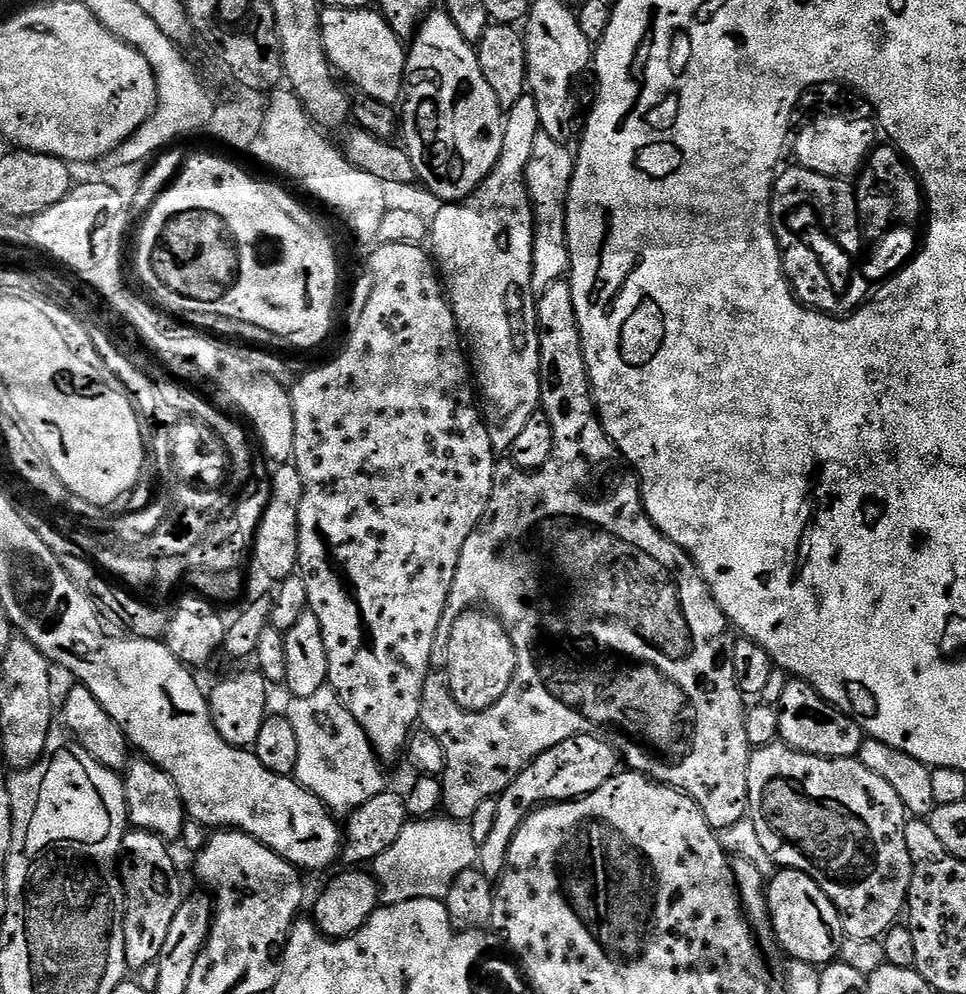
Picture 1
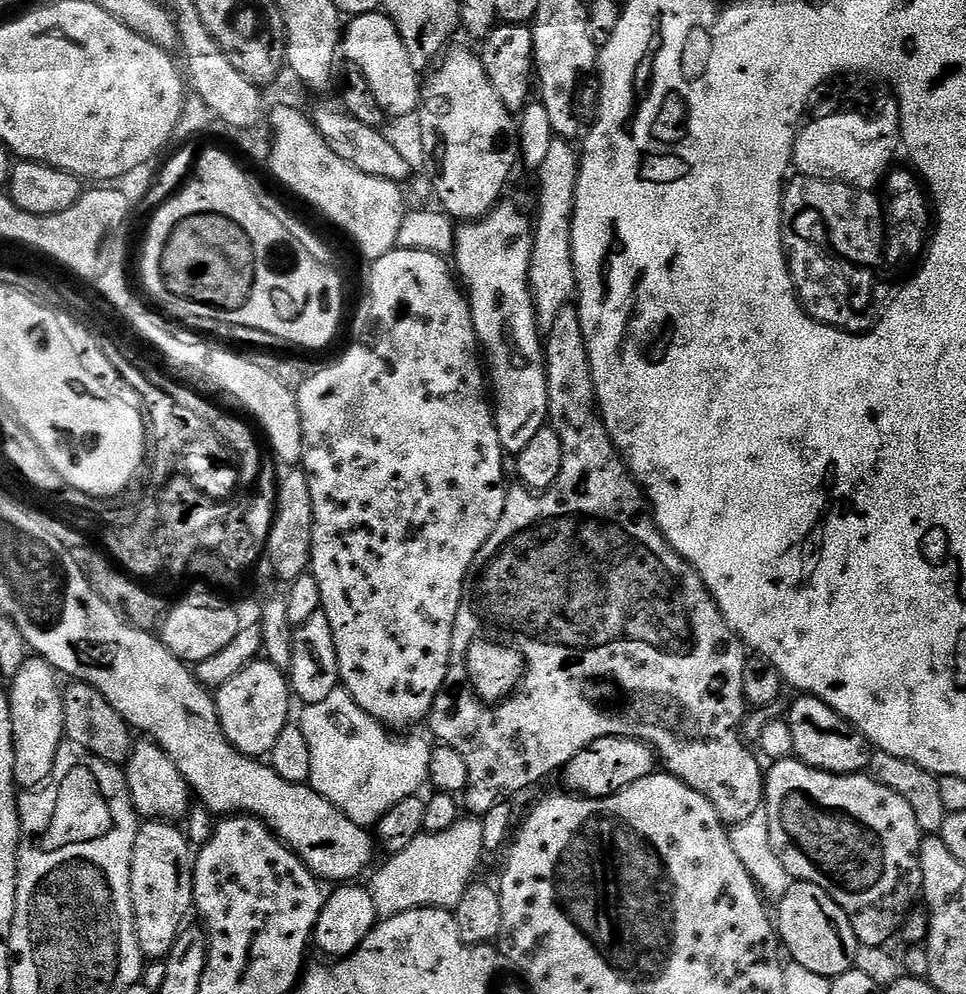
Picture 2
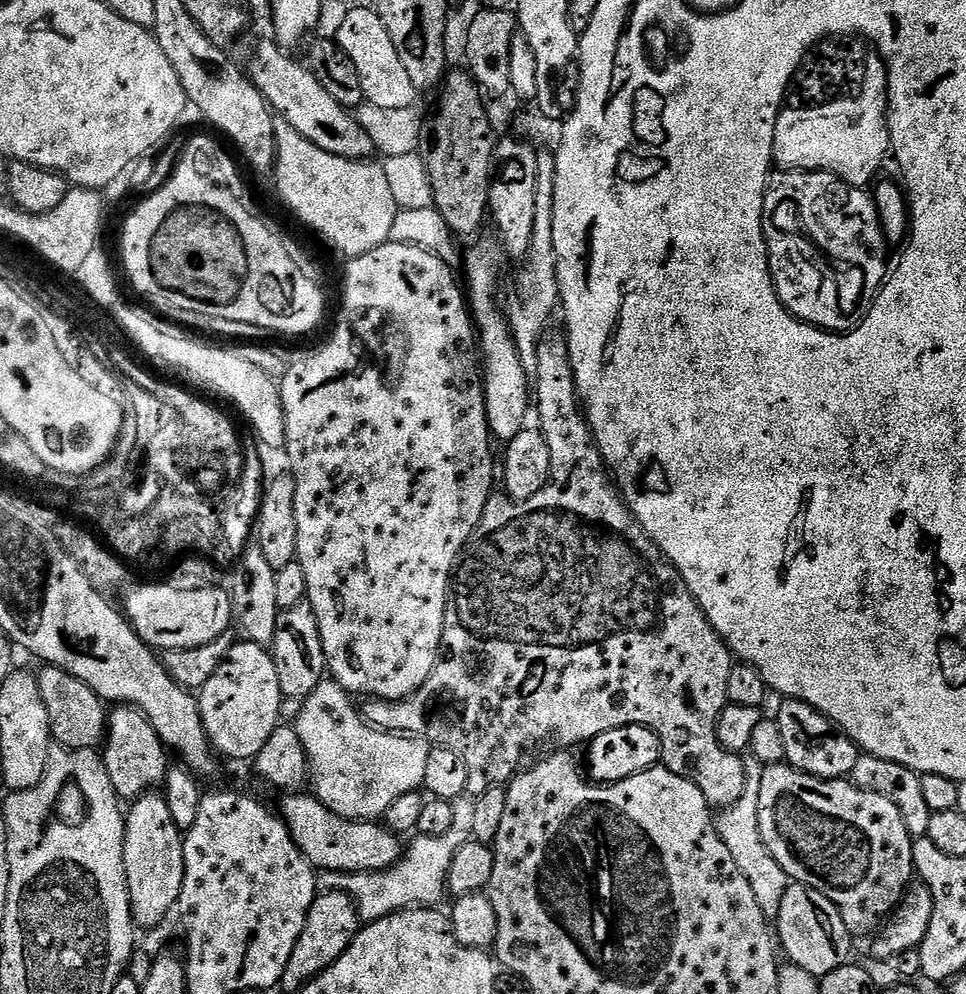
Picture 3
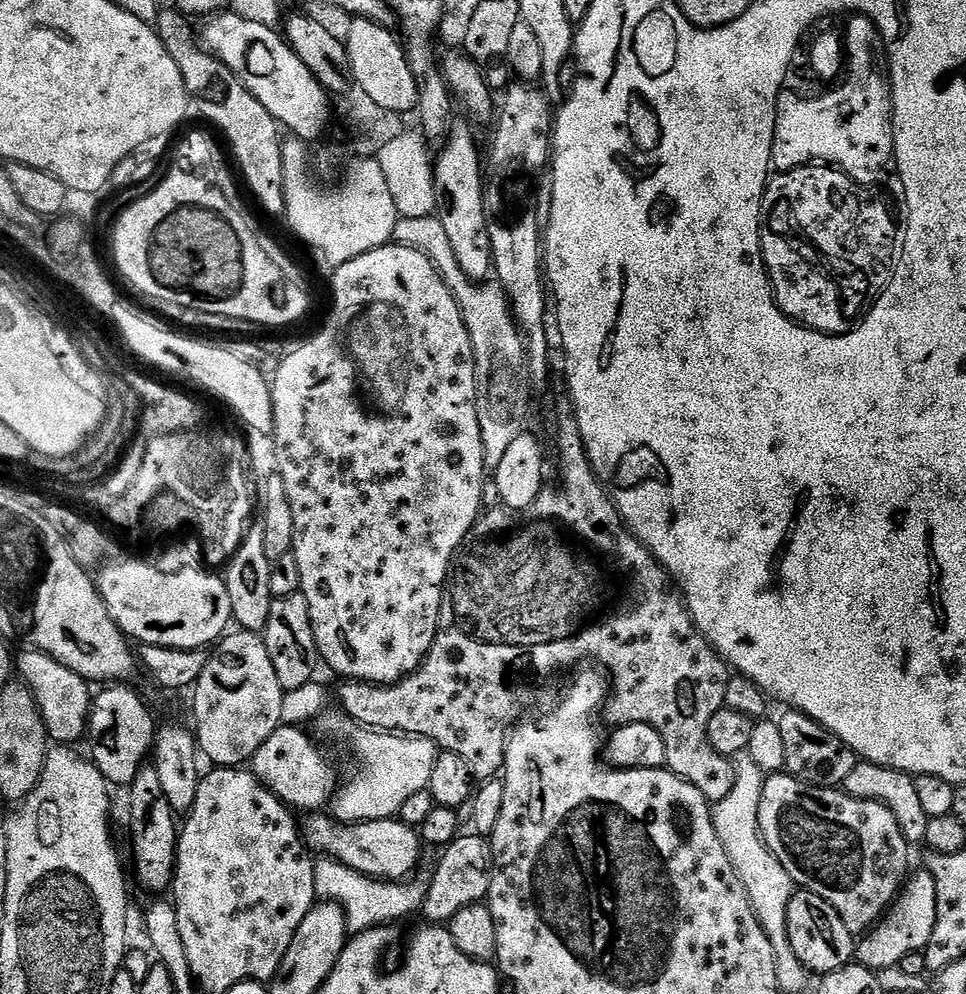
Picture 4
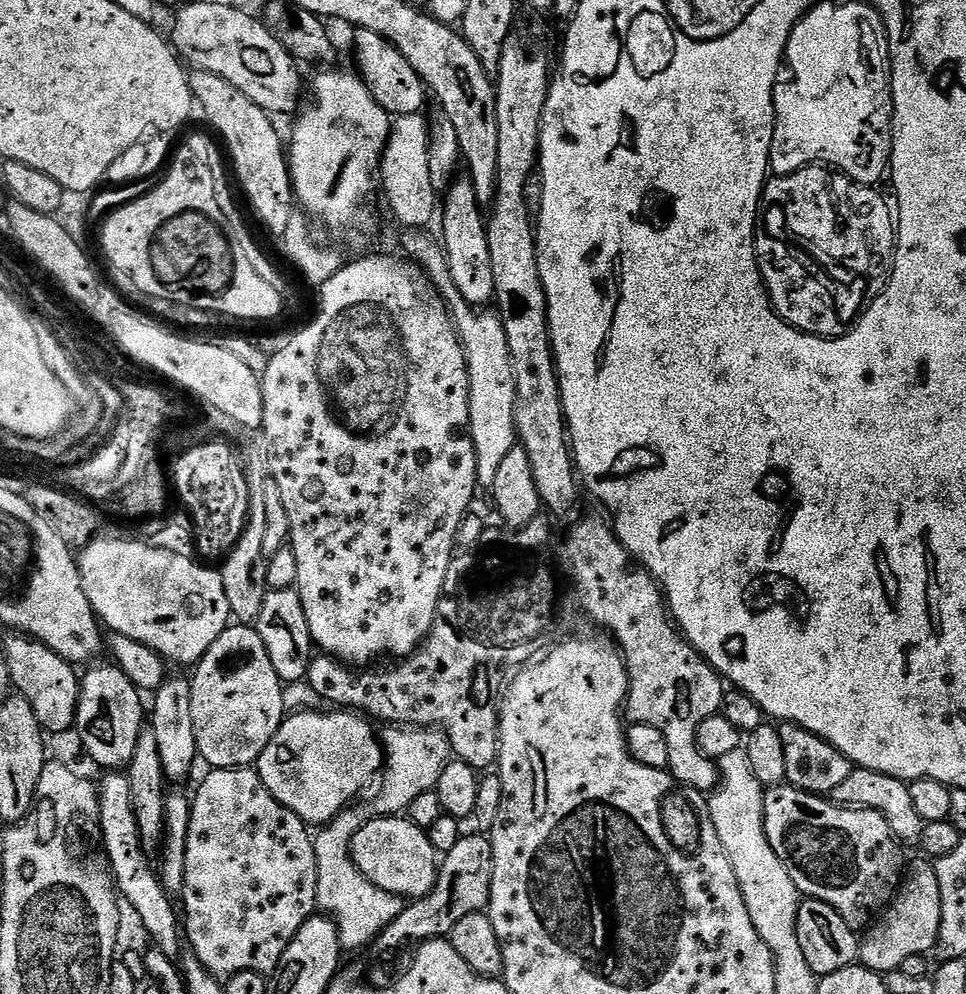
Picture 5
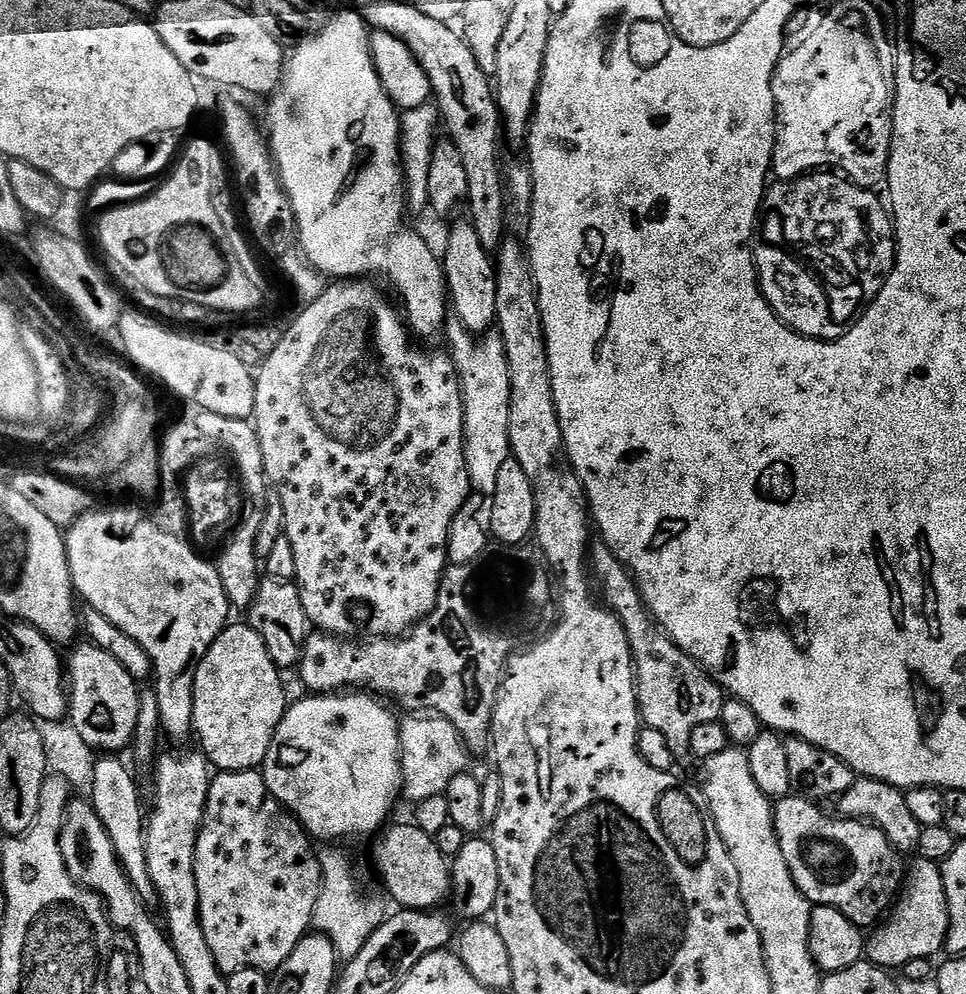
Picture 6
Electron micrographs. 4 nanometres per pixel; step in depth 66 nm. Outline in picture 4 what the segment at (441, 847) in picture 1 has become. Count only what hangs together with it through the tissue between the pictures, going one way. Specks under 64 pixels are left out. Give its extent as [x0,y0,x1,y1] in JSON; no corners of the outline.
[314,862,428,933]

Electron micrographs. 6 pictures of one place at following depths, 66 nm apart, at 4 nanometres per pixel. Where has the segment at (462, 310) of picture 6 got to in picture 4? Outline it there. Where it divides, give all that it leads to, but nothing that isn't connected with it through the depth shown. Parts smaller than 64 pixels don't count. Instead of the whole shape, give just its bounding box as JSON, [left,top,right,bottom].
[434,127,493,282]

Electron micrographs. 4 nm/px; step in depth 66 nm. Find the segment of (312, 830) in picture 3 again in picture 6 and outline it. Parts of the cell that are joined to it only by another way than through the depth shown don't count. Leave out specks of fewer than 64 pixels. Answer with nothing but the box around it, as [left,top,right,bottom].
[372,822,452,912]

